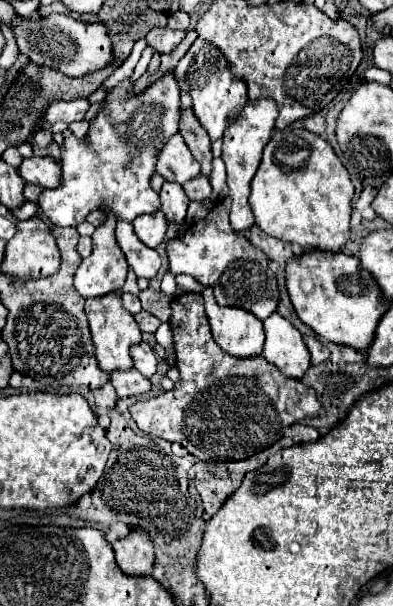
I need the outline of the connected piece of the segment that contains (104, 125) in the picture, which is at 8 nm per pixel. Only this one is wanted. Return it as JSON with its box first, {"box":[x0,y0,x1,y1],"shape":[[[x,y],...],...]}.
{"box":[39,71,179,227],"shape":[[[173,71],[155,81],[145,93],[133,95],[133,85],[125,79],[107,93],[103,109],[91,121],[89,141],[74,137],[66,129],[61,147],[63,179],[61,187],[39,195],[39,209],[57,227],[75,227],[93,209],[109,207],[121,221],[133,221],[139,215],[159,209],[159,195],[151,189],[149,179],[155,173],[155,161],[161,147],[177,133],[179,87]]]}

